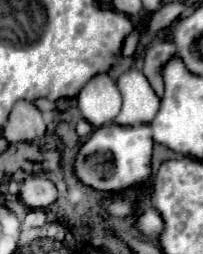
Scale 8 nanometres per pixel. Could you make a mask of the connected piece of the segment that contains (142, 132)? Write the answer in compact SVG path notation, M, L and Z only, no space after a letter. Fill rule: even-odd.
M106 125L92 133L92 137L80 147L74 171L78 179L100 191L122 191L132 185L146 185L150 179L150 159L152 159L152 131L150 125L122 127L122 125ZM112 155L112 161L110 161Z

